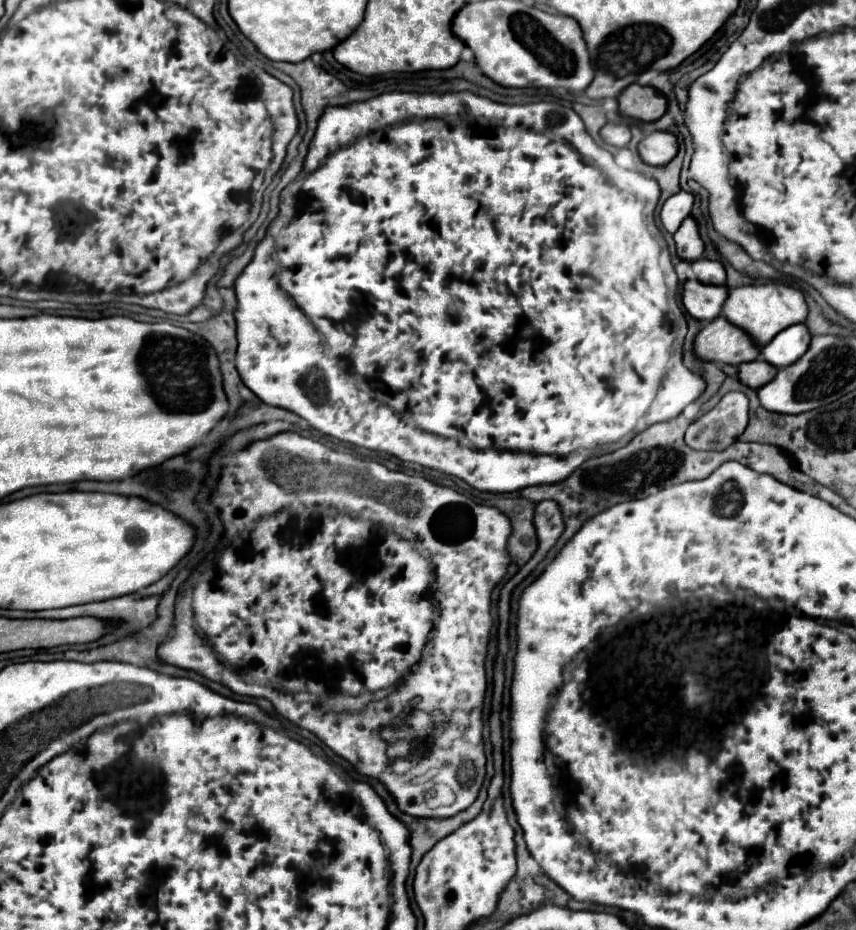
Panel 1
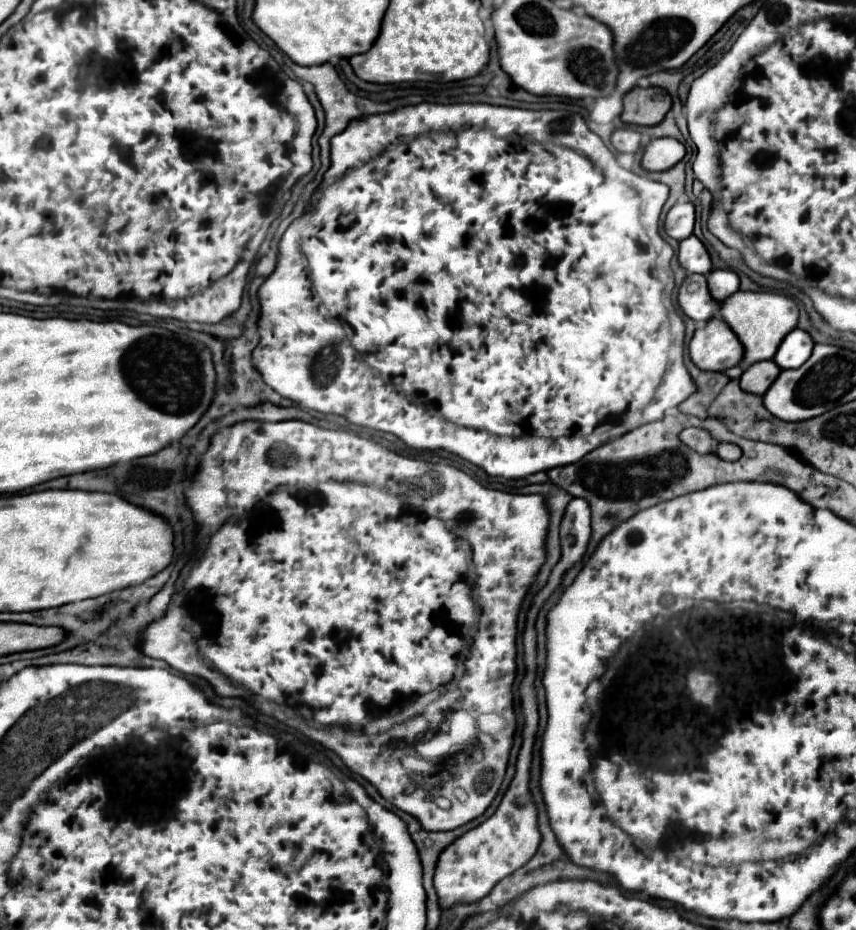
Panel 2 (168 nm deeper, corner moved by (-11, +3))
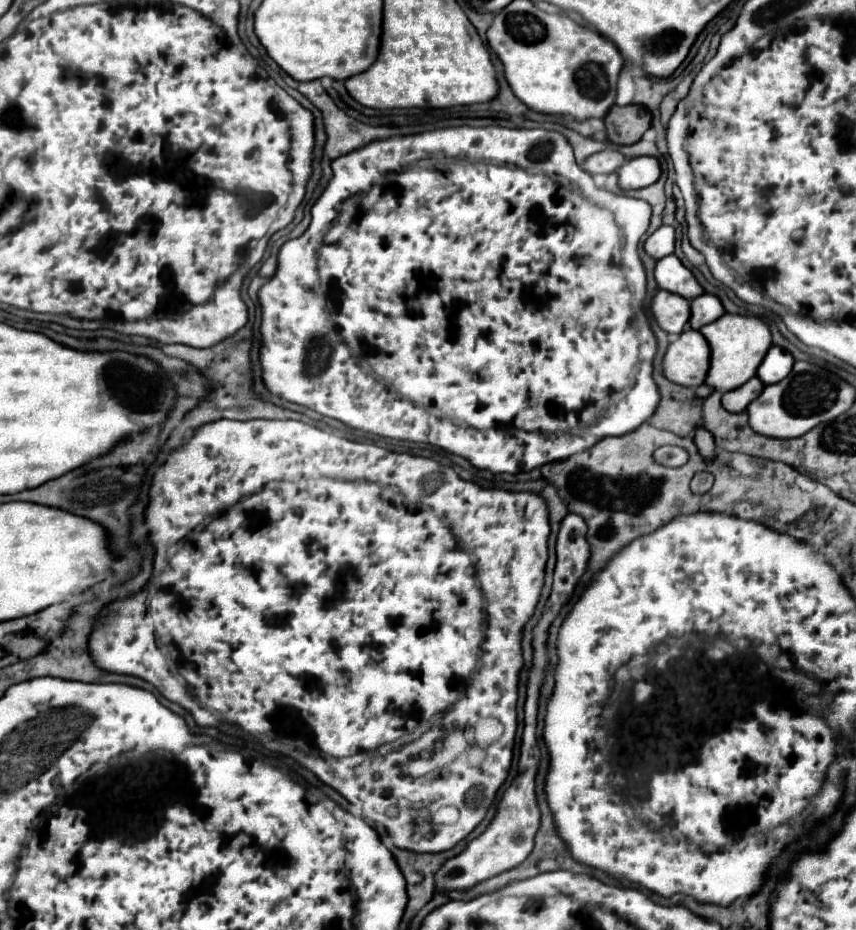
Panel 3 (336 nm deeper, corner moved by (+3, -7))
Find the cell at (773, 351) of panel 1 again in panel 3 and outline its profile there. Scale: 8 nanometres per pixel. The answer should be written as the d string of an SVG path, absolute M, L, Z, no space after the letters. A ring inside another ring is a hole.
M773 345L773 347L767 351L763 363L759 365L757 377L759 377L765 385L777 383L777 381L781 381L781 379L785 379L785 377L789 375L789 371L793 369L793 363L795 363L795 359L791 357L789 351L785 351L783 347Z

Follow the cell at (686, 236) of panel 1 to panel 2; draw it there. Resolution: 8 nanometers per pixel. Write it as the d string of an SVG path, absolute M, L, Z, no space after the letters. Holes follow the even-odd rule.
M691 235L679 243L679 263L689 273L707 275L711 271L709 253L695 235Z

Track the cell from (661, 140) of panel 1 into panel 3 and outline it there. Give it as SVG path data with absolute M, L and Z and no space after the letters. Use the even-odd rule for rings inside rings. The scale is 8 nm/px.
M643 155L635 159L627 159L623 167L617 171L621 189L643 189L659 179L661 165L659 159Z

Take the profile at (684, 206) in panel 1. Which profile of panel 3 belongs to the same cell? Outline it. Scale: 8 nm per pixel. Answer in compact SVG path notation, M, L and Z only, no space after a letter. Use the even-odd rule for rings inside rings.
M661 225L649 239L645 241L645 251L653 259L663 259L671 255L675 249L675 227L671 225Z

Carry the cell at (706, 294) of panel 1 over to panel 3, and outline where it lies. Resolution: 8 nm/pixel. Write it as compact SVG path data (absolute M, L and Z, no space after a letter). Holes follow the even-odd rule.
M659 289L653 297L651 311L659 323L659 327L667 333L683 333L691 319L689 301L685 301L681 295Z

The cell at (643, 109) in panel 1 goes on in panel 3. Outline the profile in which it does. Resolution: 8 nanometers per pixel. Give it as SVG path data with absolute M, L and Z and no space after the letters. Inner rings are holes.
M613 105L605 115L605 127L609 141L617 145L637 143L651 127L651 113L643 105Z

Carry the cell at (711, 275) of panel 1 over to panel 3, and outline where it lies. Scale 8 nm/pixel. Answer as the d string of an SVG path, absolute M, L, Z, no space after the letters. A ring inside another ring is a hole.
M703 293L697 299L691 301L691 319L689 319L689 327L691 329L701 329L707 323L713 323L715 319L719 319L725 313L721 301L717 295L711 293Z

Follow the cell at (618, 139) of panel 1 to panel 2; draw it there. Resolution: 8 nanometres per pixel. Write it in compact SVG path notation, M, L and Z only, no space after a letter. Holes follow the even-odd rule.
M623 127L623 129L617 129L613 135L611 135L611 145L619 151L619 153L635 153L639 149L639 141L641 141L641 135L631 129L631 127Z

